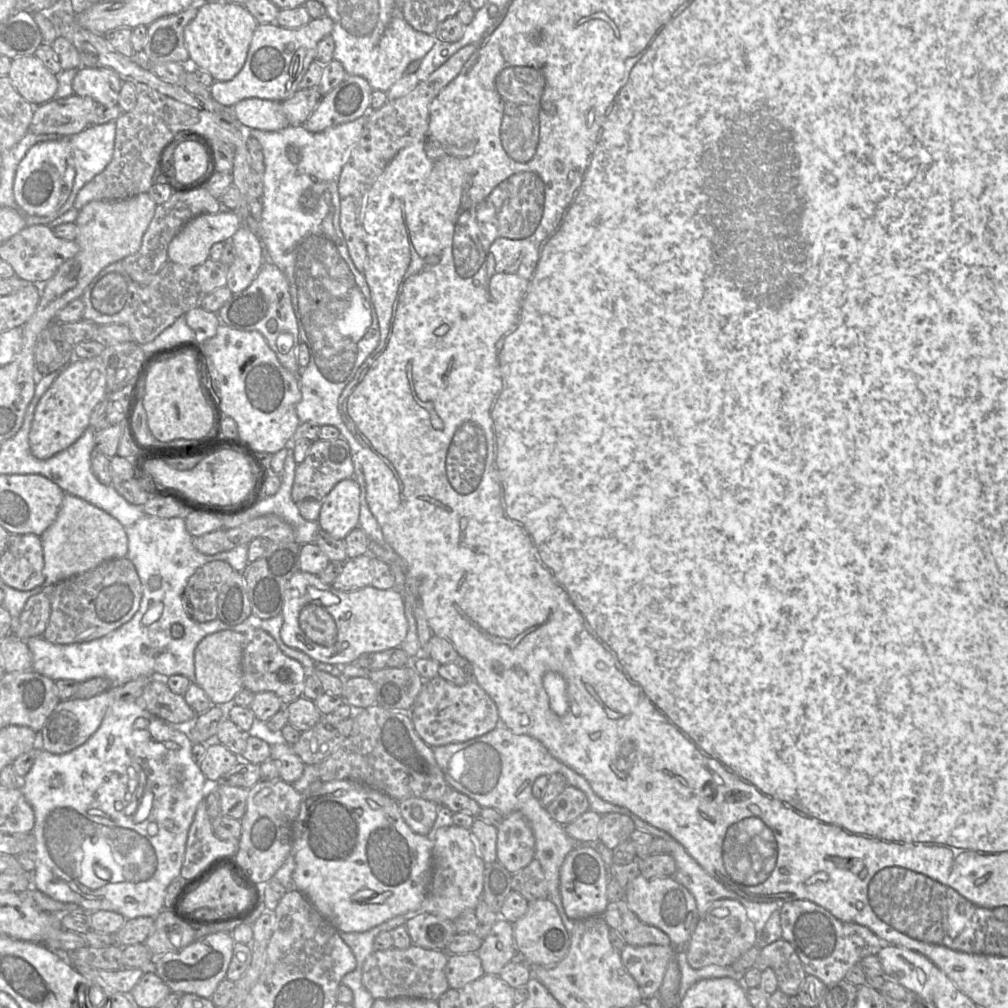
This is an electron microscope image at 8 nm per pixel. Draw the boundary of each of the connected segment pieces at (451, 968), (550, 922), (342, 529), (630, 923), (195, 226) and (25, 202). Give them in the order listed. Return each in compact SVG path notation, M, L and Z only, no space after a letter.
M476 952L448 954L445 975L450 988L461 989L485 974Z
M548 897L528 902L525 914L513 923L513 937L517 957L529 966L553 966L566 956L570 946L570 936Z
M354 477L338 482L321 502L317 520L321 530L335 539L346 536L359 526L360 486Z
M624 899L609 902L602 917L610 928L615 929L621 935L626 944L638 946L671 944L665 932L643 923L629 909Z
M235 211L204 213L191 219L168 245L168 260L196 268L209 258L213 244L230 240L241 226Z
M69 137L39 142L28 150L17 167L13 184L15 201L30 215L47 216L58 210L68 199L74 178Z

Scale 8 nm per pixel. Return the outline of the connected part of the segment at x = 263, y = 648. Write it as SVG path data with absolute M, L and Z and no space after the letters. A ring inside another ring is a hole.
M255 629L244 634L246 640L241 660L244 688L254 694L274 692L284 706L302 697L305 688L305 679L308 673L303 665L297 660L285 655L275 639L266 631Z

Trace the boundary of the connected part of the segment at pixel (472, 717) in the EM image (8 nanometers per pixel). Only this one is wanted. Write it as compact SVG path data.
M440 676L423 682L410 716L417 734L431 748L482 736L498 727L499 721L494 701L476 681L455 685Z

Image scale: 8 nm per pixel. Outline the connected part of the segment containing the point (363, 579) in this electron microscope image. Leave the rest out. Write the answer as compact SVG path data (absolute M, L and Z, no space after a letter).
M367 553L346 559L342 572L331 585L342 592L352 592L370 586L372 583L372 558L373 556Z

